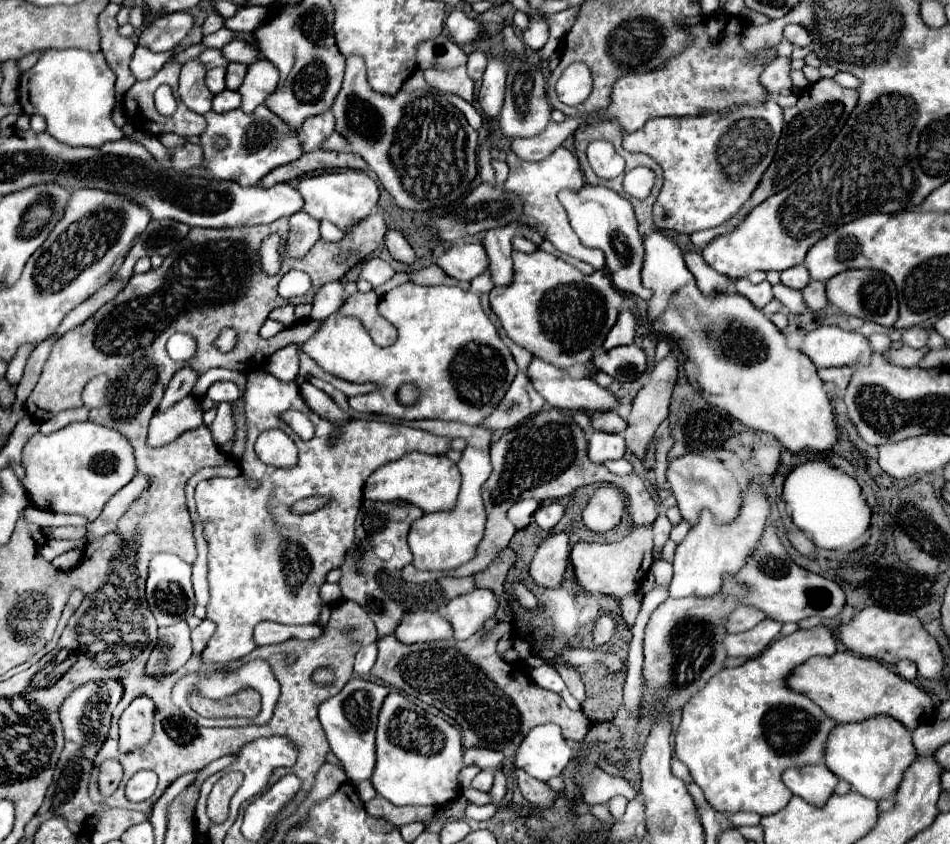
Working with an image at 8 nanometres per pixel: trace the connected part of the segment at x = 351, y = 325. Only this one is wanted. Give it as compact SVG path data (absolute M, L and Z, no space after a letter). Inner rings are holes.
M489 269L473 279L469 291L405 283L391 289L379 301L379 313L399 327L399 339L391 347L377 347L359 319L335 313L303 343L301 351L329 375L351 383L377 385L377 391L349 399L349 405L359 413L381 413L407 421L445 419L481 425L519 371L511 351L481 307L479 293L491 291L491 287ZM401 383L415 383L419 387L421 397L415 405L399 405L395 395Z

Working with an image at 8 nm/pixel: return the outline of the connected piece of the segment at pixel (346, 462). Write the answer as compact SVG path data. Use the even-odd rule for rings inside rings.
M255 371L247 375L247 391L245 391L245 415L247 415L247 449L239 461L241 475L235 479L223 479L213 477L207 481L201 481L195 491L197 511L201 515L201 521L205 525L205 537L209 541L209 589L211 599L207 605L207 619L217 623L217 631L211 637L207 649L201 653L203 663L229 663L233 659L245 657L251 653L257 645L253 641L253 629L261 621L275 621L283 625L315 625L319 623L321 609L325 607L325 601L319 595L319 587L325 583L325 577L331 569L341 567L347 549L351 547L355 539L355 517L359 513L361 501L363 501L363 485L367 477L379 469L381 465L389 461L401 459L405 453L411 451L423 451L431 455L443 455L449 451L451 437L439 437L423 429L411 429L401 423L387 423L387 421L351 421L343 427L343 437L335 445L329 445L331 435L331 423L321 419L317 413L313 413L307 403L303 401L299 393L297 383L281 383L271 373ZM281 411L301 411L305 413L313 425L315 425L315 437L311 441L301 441L291 427L287 427L281 419ZM267 429L281 429L285 431L295 445L299 447L299 463L291 469L277 469L271 465L265 465L255 455L255 441L257 437ZM247 479L259 479L259 489L249 489ZM313 495L325 495L333 501L325 505L323 509L315 513L295 515L289 511L289 507L303 499Z

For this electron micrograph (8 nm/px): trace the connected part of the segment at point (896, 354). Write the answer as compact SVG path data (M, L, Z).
M901 347L901 349L887 349L883 351L883 355L887 359L891 359L893 363L899 363L903 367L913 367L919 363L919 359L927 353L929 349L923 347L923 349L911 349L911 347Z

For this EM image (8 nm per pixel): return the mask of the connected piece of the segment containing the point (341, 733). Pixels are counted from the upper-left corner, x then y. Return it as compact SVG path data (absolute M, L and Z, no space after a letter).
M351 679L343 687L343 691L331 699L327 699L319 707L319 719L325 729L331 751L343 761L347 779L351 783L359 783L371 779L375 767L375 727L379 709L389 695L389 689L383 685L375 685L365 679Z

